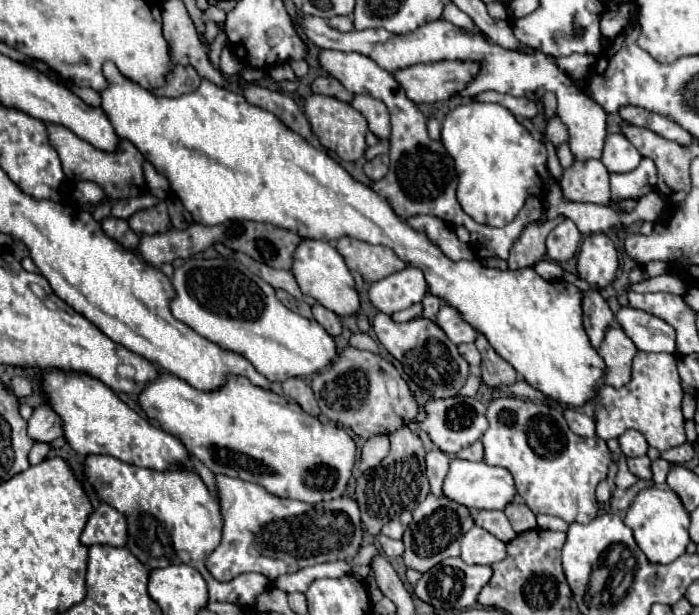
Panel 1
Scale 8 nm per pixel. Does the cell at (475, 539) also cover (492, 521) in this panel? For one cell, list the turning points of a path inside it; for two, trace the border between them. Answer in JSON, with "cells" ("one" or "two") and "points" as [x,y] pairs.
{"cells":"two","points":[[475,525],[484,528],[484,530],[496,536],[498,540],[506,543]]}

